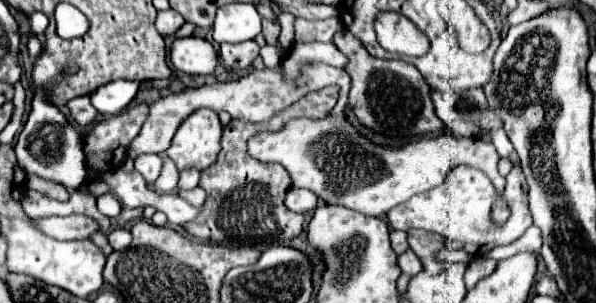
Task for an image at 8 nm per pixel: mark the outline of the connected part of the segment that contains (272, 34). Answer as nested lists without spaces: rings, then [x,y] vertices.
[[[263,21],[263,35],[267,45],[277,45],[279,43],[279,27],[271,21]]]

